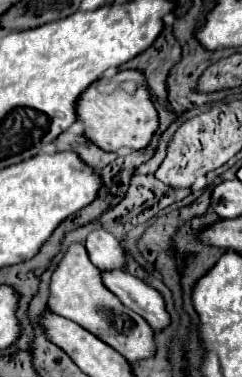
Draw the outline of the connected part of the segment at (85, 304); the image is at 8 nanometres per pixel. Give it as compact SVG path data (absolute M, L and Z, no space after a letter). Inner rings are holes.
M81 243L69 245L63 259L55 267L51 275L47 307L53 313L67 317L75 321L77 325L85 327L89 333L99 337L103 343L119 351L127 361L147 359L155 351L153 329L149 327L149 323L137 313L133 313L131 309L127 309L125 305L121 305L121 301L117 301L117 297L113 297L113 293L109 293L105 285L101 285L101 271L89 261L85 247Z

